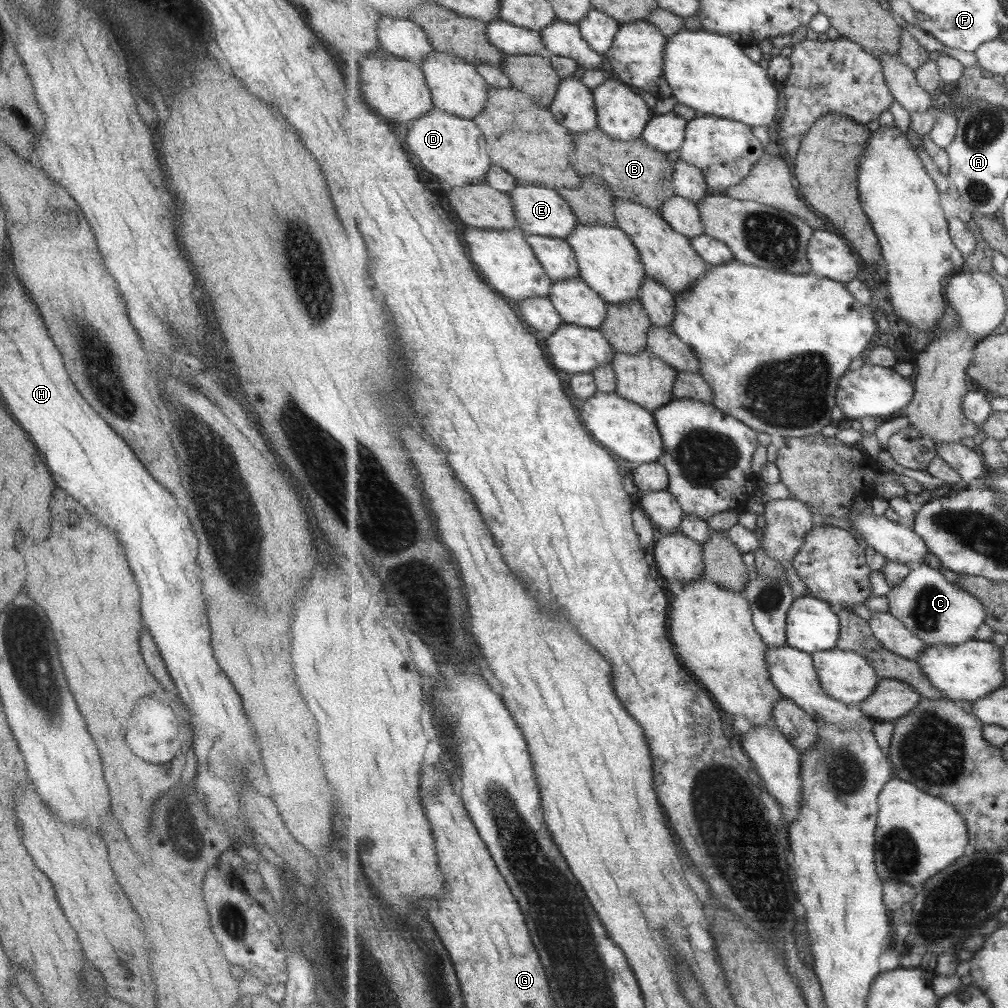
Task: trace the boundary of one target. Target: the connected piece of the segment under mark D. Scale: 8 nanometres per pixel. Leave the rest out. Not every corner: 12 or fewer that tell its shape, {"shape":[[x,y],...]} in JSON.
{"shape":[[436,107],[406,143],[444,191],[484,182],[494,165],[473,119]]}

